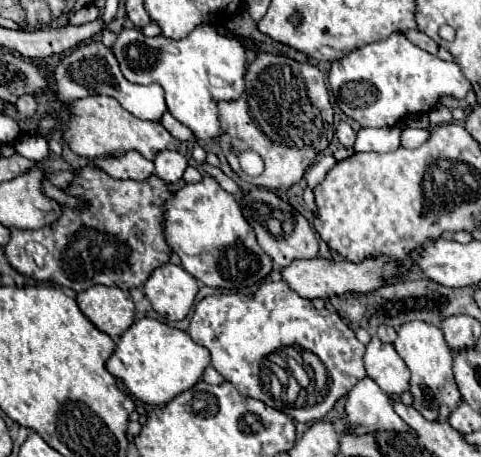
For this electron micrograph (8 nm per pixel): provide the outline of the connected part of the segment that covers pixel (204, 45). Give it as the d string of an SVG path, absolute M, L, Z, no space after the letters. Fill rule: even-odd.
M201 24L197 26L187 38L183 40L171 40L165 36L147 38L137 30L121 30L117 36L117 42L113 44L113 54L117 56L121 64L121 72L129 82L135 84L159 84L165 90L165 100L169 112L183 122L193 134L201 140L215 140L223 134L219 114L217 114L217 102L225 100L237 100L243 94L245 88L245 72L247 72L247 58L245 58L245 46L237 38L221 36L213 26Z

